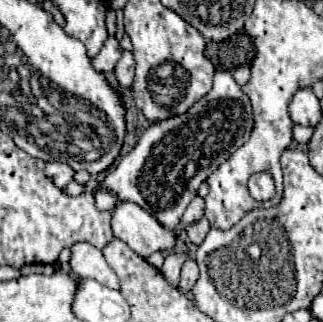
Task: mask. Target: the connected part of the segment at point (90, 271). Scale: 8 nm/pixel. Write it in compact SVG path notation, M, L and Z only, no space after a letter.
M78 242L72 248L72 258L70 258L70 270L74 276L78 278L94 278L100 284L118 290L118 276L114 274L114 270L108 266L108 262L104 260L104 254L94 248L88 242Z

